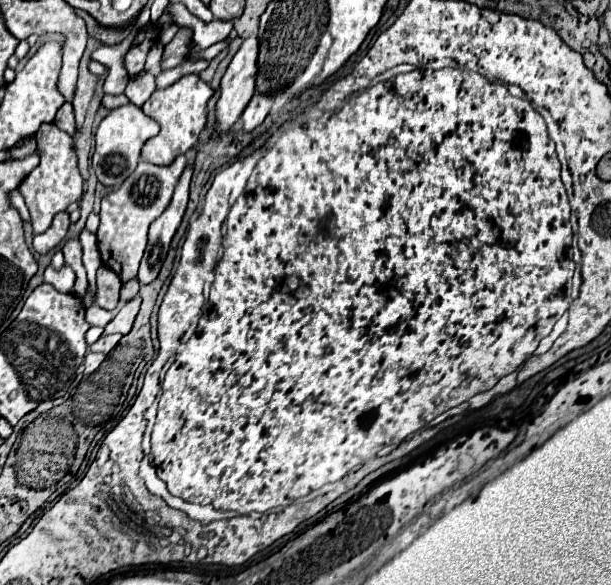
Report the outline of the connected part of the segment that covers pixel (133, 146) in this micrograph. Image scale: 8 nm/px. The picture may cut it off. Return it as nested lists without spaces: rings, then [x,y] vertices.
[[[129,103],[129,105],[113,109],[101,121],[97,135],[95,135],[97,147],[93,153],[93,171],[99,179],[99,183],[103,183],[105,187],[119,187],[135,171],[139,157],[141,157],[141,147],[145,145],[145,141],[157,133],[159,133],[157,121],[147,117],[139,107]]]

